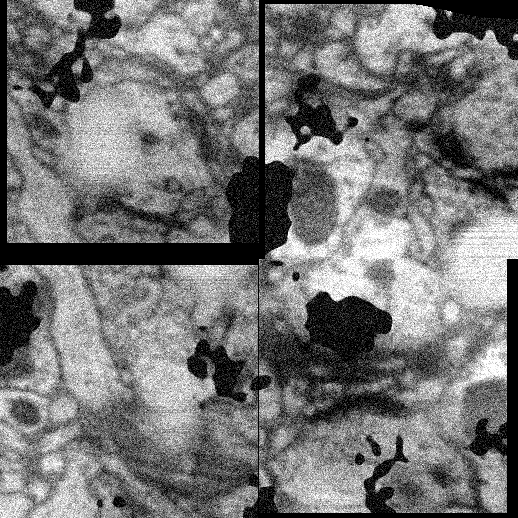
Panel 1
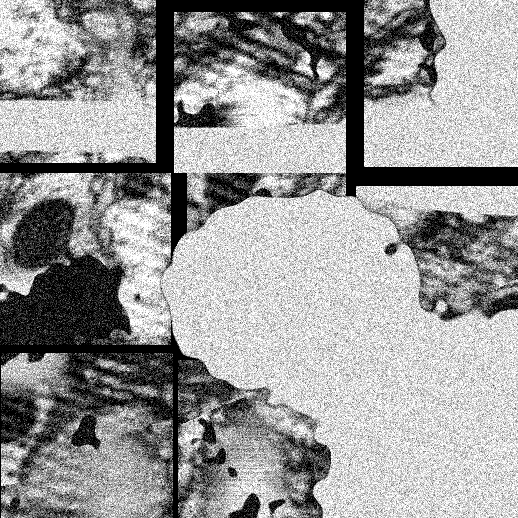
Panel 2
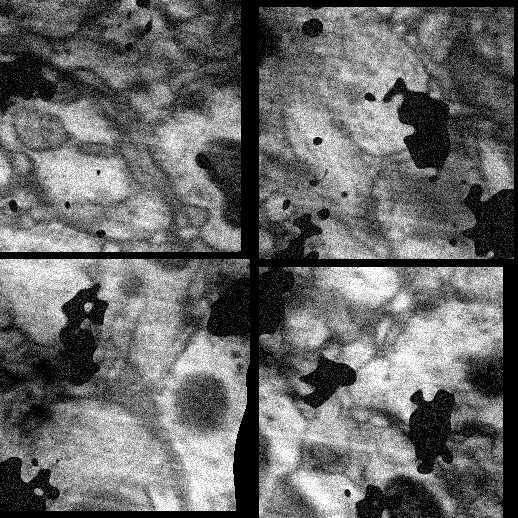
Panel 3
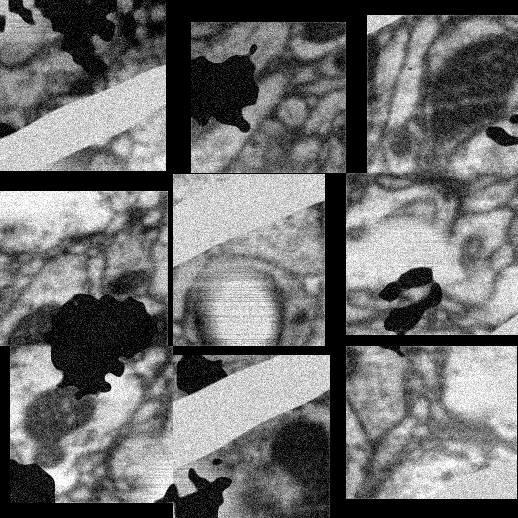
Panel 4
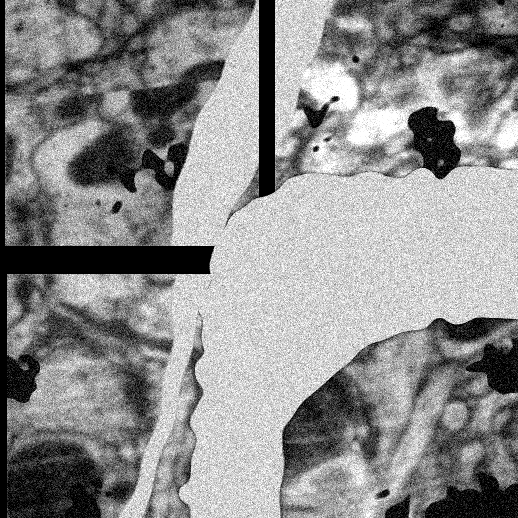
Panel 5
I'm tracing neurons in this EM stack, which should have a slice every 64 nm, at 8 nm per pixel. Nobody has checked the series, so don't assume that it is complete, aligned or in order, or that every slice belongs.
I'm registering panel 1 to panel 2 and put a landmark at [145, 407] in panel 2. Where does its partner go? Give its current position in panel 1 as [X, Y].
[353, 409]

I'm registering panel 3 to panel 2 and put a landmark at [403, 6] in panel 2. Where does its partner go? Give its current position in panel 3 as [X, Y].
[83, 63]

